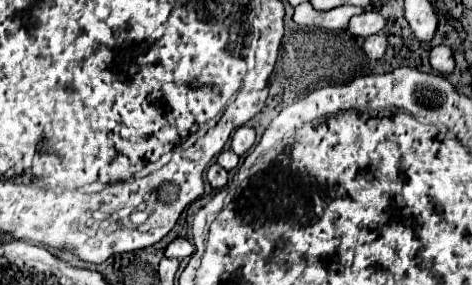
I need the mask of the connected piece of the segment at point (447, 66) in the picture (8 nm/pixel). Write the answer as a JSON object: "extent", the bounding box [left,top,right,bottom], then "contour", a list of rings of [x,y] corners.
{"extent":[430,45,454,73],"contour":[[[436,45],[430,51],[430,63],[432,63],[432,69],[438,73],[452,73],[454,71],[452,49],[448,45]]]}

